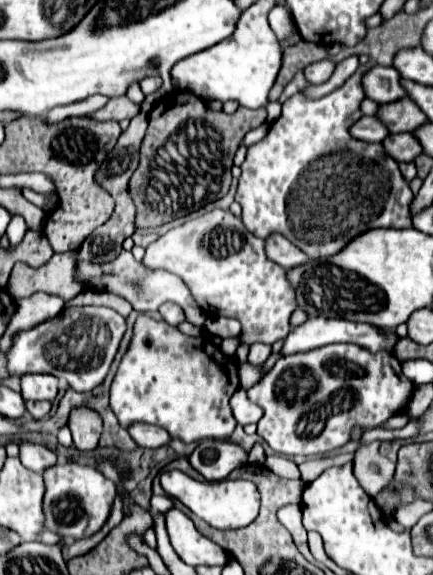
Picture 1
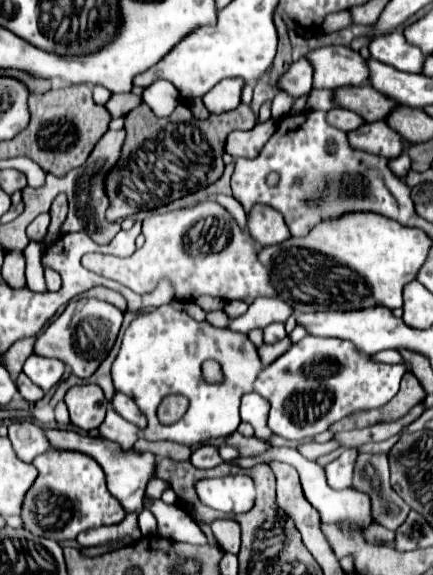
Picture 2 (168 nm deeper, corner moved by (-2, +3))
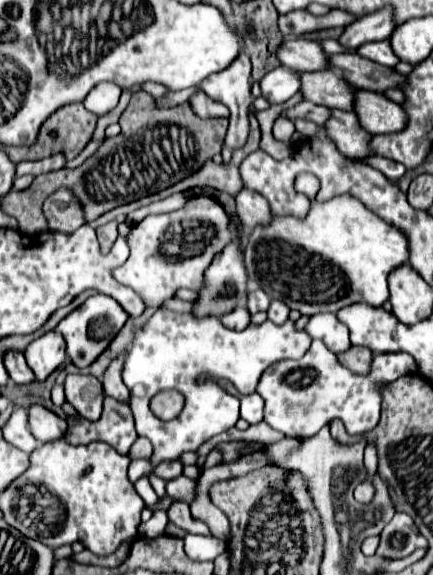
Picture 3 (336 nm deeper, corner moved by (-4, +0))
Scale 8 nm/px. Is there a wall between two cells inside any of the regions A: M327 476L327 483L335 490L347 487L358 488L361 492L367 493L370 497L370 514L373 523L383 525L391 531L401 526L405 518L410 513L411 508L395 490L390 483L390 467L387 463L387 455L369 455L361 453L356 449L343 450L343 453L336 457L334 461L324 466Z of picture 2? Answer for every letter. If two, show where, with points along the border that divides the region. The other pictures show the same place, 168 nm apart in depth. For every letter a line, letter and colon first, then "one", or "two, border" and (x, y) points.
A: two, border (358, 452), (352, 469), (352, 486)

